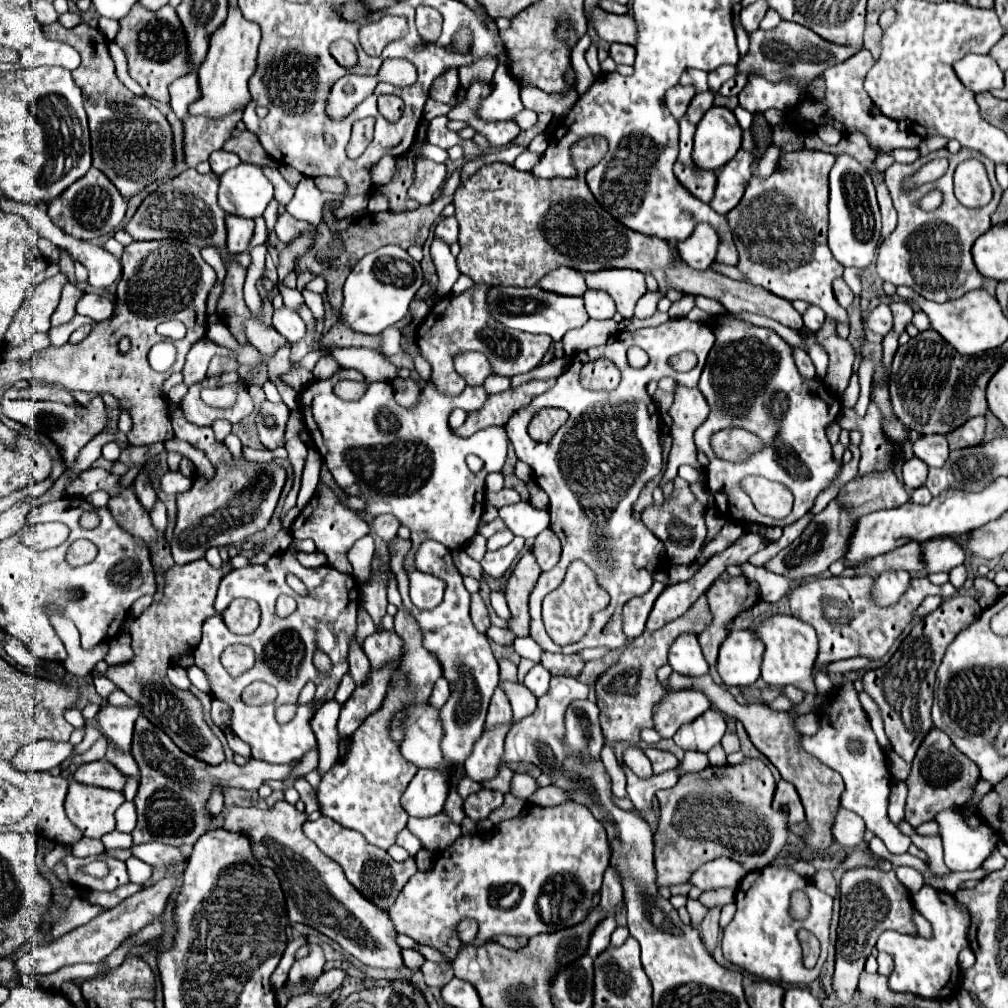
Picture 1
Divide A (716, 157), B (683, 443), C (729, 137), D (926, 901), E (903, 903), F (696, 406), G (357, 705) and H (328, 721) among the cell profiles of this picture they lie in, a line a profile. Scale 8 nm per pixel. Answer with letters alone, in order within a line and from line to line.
A C
B F
D
E
G
H

